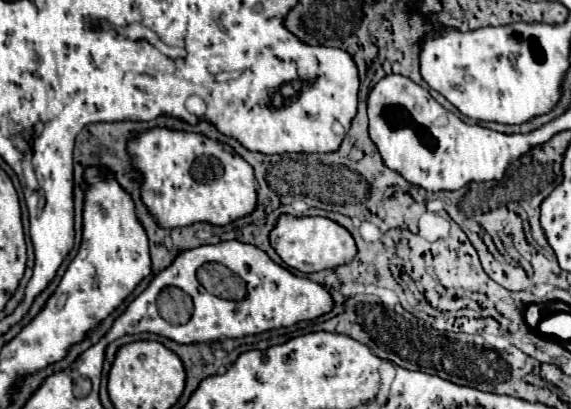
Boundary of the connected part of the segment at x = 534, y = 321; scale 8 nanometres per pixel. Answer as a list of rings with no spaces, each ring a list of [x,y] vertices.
[[[531,304],[525,308],[525,322],[529,324],[531,330],[535,330],[539,326],[539,322],[543,320],[543,310],[549,308],[547,304]]]

